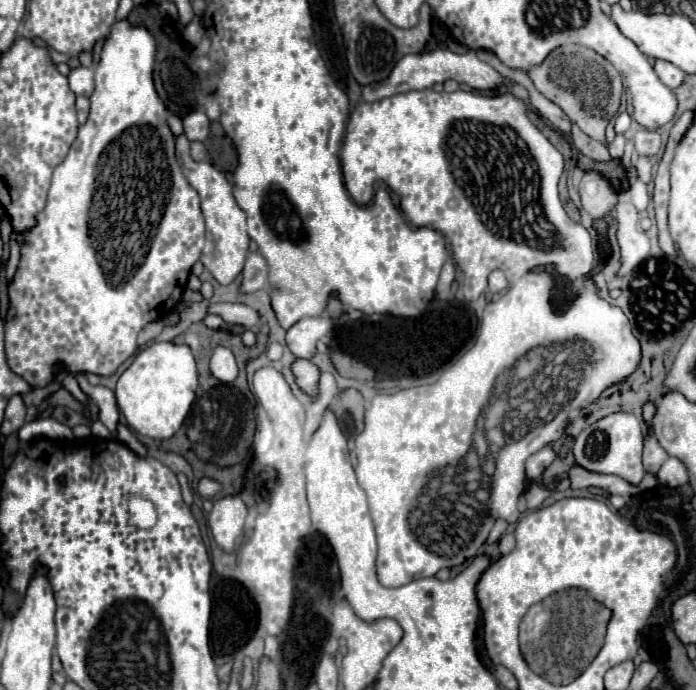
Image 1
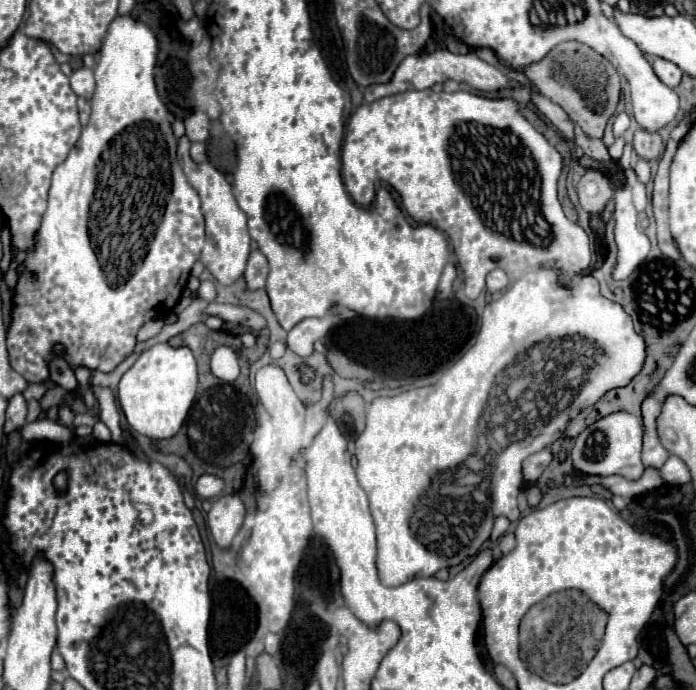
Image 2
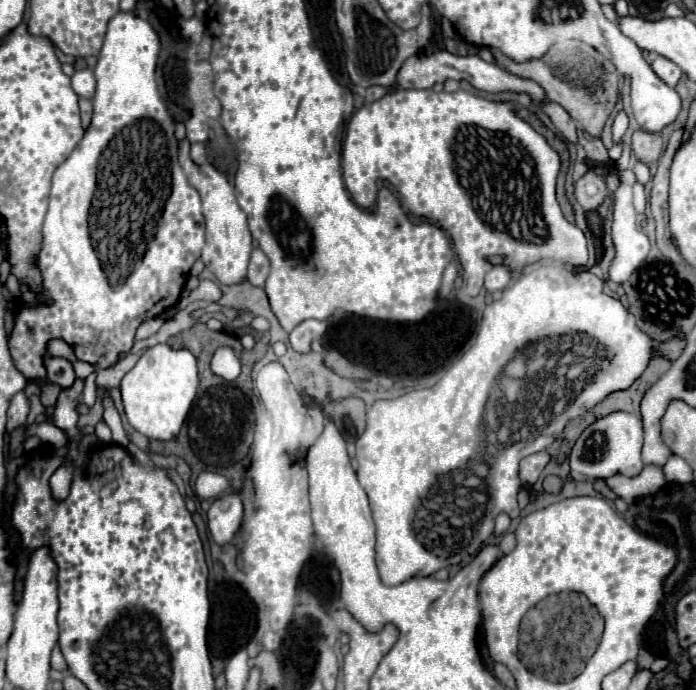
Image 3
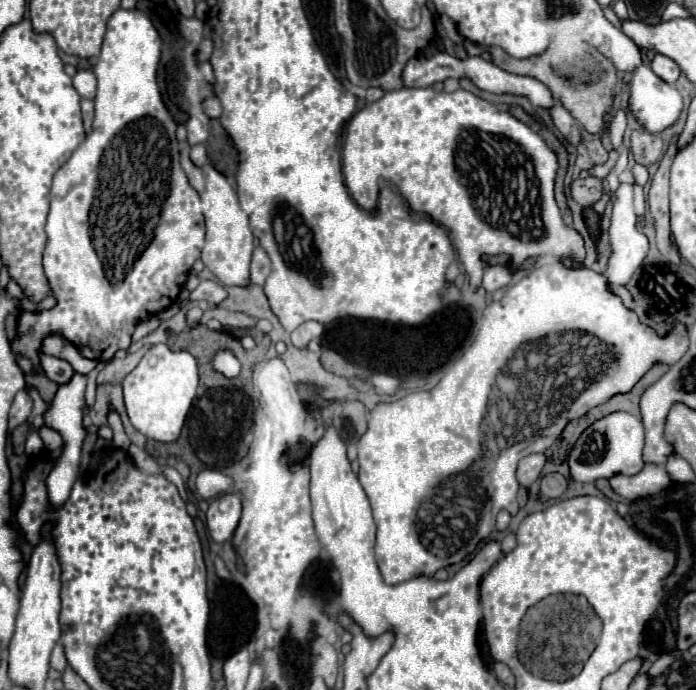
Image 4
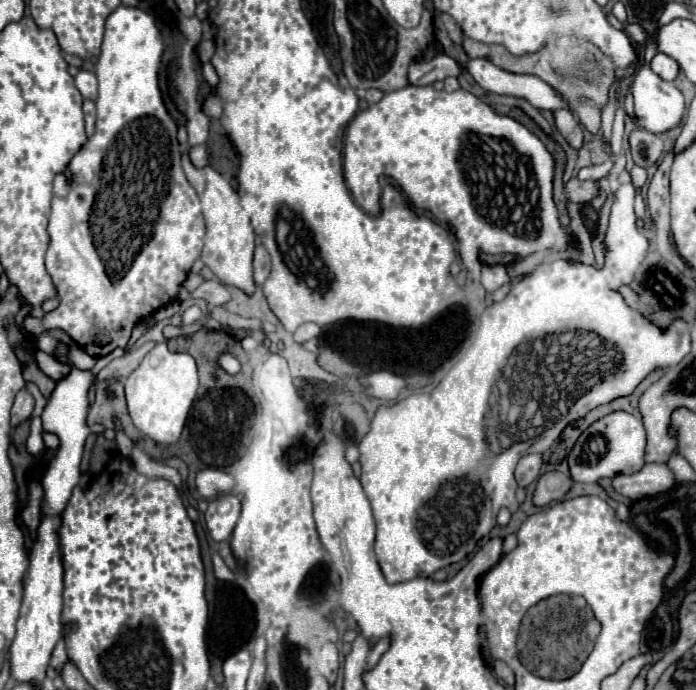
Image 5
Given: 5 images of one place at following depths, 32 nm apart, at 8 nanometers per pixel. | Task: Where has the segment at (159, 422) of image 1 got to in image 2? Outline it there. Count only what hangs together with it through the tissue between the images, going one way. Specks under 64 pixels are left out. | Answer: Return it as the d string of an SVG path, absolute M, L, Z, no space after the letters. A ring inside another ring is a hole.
M164 342L144 350L134 366L122 376L118 384L118 400L132 430L152 440L162 440L172 438L180 430L196 400L197 388L198 370L190 348L174 348Z

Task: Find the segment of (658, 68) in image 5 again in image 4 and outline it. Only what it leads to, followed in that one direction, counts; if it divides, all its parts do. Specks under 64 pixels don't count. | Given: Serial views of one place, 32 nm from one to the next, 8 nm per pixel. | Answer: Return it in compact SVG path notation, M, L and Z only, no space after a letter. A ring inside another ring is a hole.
M656 54L654 60L650 62L650 66L652 66L652 70L654 70L664 82L668 82L668 84L674 84L674 82L678 80L678 76L680 76L678 64L676 64L674 60L662 56L662 54Z

